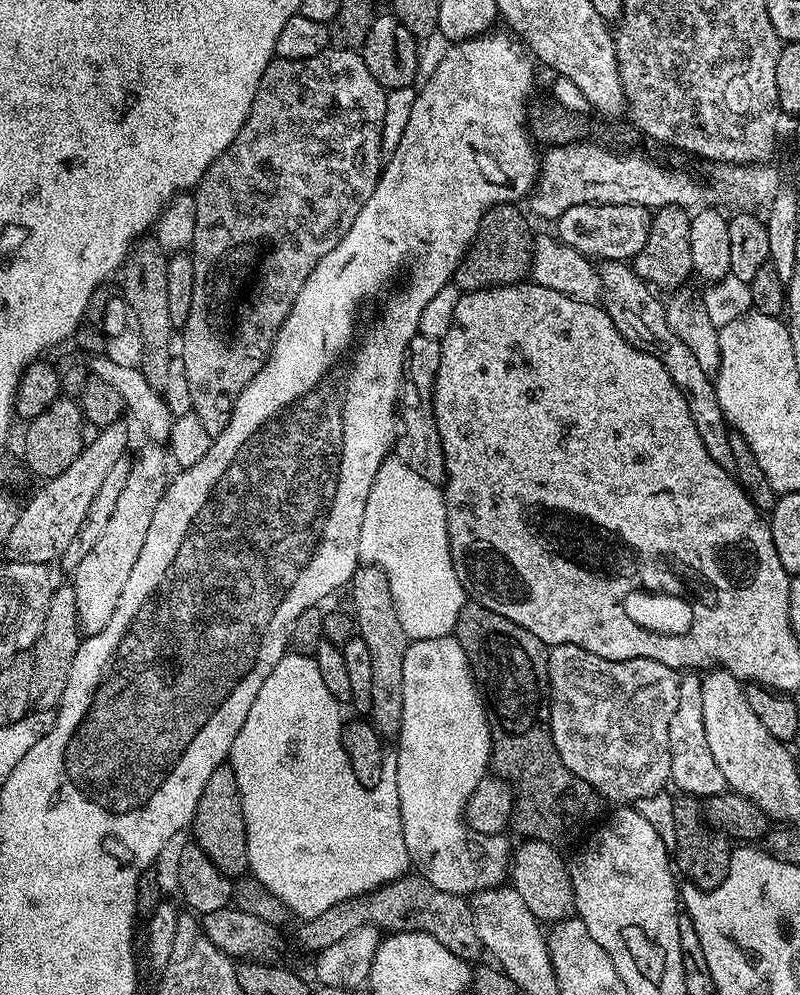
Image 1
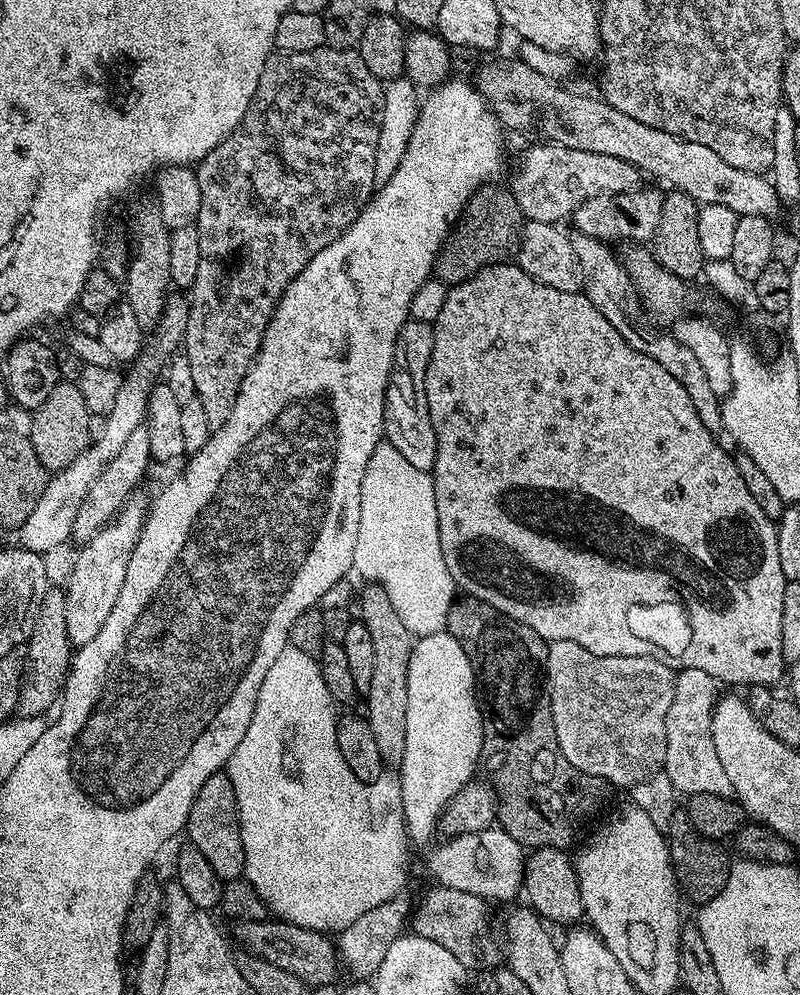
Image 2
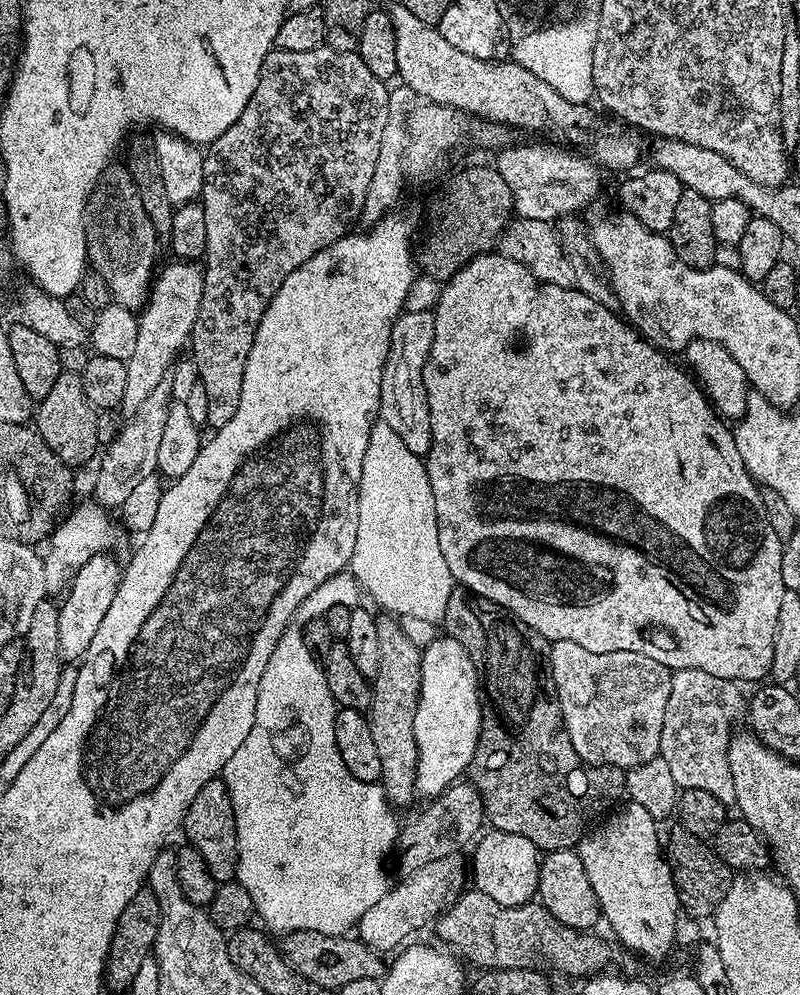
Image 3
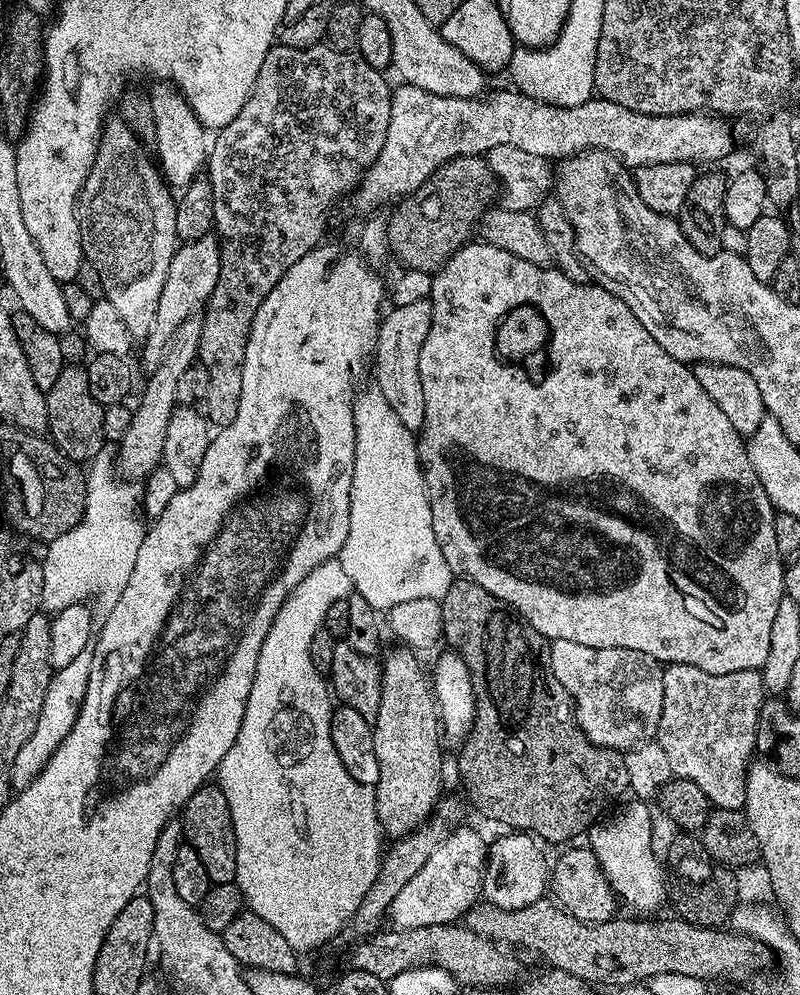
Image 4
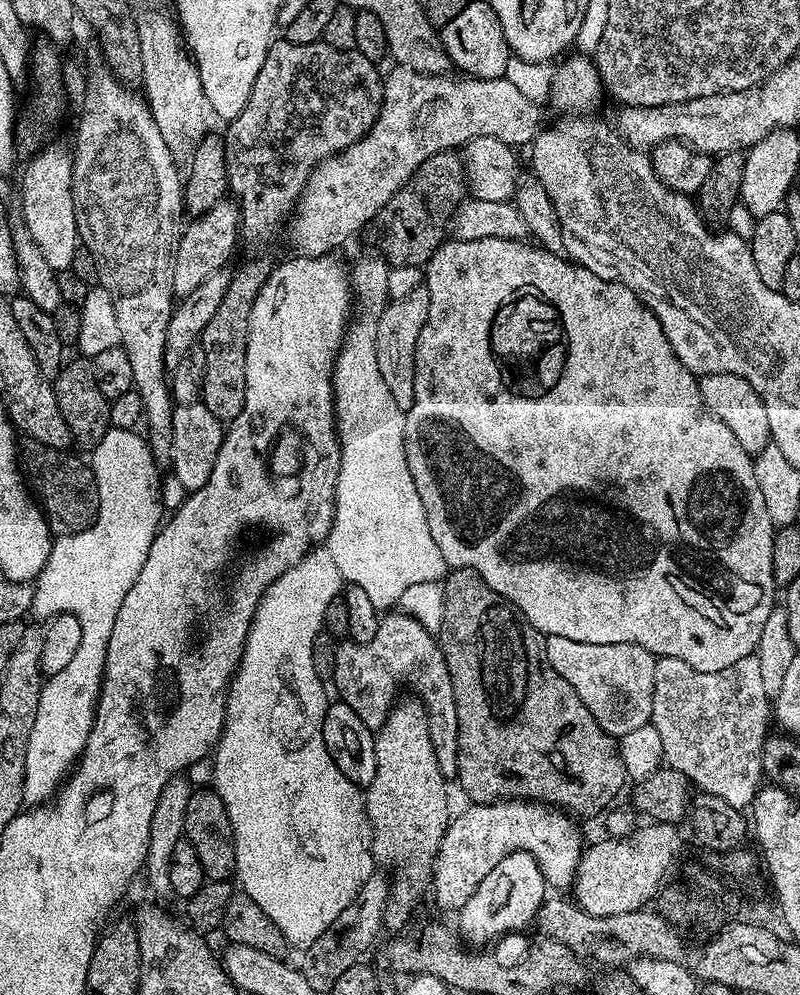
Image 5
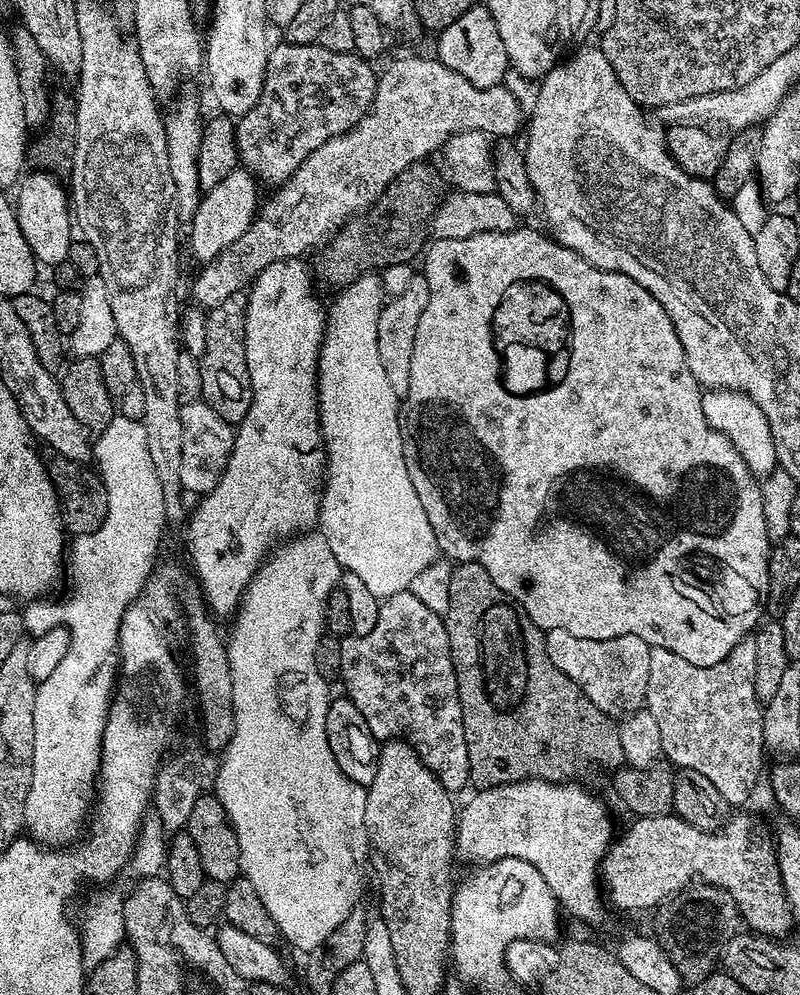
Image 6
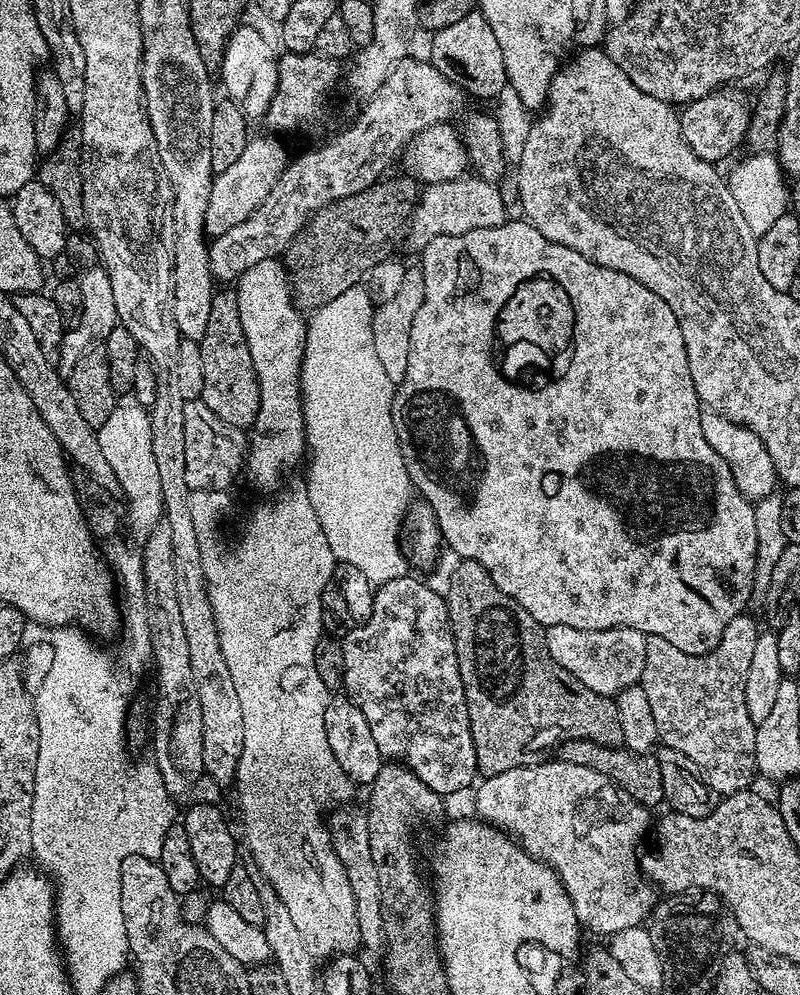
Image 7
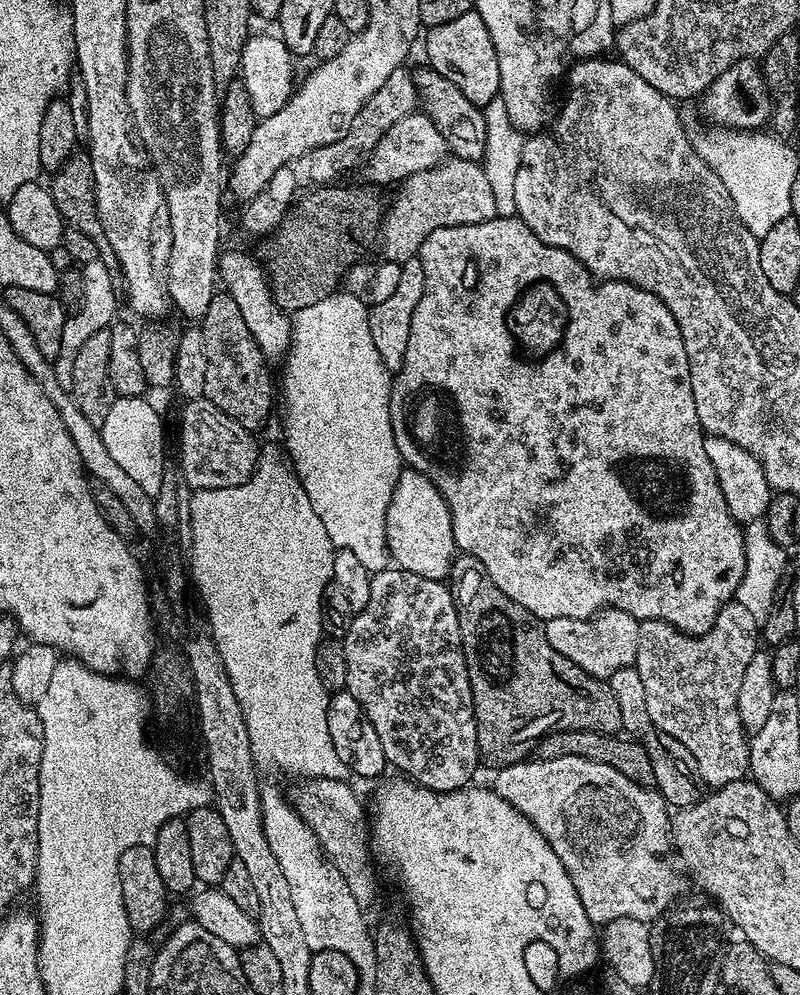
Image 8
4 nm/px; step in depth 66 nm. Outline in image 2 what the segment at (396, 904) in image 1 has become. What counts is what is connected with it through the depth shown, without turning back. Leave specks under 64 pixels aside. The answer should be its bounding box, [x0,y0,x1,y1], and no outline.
[410,886,502,970]

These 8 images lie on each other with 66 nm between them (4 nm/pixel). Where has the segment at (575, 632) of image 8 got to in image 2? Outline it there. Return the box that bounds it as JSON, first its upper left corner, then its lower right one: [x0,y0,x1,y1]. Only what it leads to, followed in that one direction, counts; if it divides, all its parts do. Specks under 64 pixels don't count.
[544,640,676,790]

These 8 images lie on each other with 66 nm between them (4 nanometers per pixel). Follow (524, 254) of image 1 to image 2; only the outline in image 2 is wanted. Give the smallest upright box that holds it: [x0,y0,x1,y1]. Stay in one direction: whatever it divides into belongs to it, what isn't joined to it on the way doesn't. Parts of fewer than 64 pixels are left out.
[434,187,522,286]

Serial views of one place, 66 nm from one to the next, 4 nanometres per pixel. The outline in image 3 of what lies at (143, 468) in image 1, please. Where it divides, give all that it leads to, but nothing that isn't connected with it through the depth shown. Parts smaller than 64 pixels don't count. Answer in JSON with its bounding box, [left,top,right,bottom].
[58,554,122,661]

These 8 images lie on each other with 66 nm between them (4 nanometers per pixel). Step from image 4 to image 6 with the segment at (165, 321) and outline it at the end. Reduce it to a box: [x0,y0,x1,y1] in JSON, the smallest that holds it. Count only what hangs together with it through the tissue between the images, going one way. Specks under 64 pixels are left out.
[186,166,258,265]

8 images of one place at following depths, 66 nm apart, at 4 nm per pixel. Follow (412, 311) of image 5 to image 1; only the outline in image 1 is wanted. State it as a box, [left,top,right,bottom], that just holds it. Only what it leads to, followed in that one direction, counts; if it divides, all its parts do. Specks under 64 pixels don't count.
[394,334,448,486]

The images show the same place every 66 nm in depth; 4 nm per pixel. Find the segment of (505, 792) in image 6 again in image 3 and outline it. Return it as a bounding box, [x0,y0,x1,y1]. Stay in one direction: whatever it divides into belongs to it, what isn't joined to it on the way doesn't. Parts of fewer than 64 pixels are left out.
[358,854,466,954]

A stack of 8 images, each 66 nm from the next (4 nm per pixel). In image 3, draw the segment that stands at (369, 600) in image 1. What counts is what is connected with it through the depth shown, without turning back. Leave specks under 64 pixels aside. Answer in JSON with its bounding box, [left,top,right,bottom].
[366,614,421,806]

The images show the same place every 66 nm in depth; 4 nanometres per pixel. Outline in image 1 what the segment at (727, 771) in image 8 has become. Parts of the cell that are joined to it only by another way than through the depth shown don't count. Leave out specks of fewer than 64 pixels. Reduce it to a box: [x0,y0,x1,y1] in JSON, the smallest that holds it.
[670,674,728,798]

